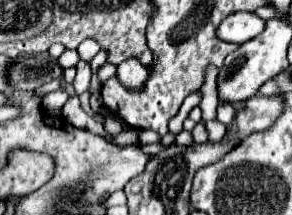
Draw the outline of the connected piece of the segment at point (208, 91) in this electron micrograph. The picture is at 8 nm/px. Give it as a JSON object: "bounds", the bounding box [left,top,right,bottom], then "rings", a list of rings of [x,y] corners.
{"bounds":[198,68,218,120],"rings":[[[210,68],[210,72],[206,72],[206,84],[200,90],[202,100],[198,106],[202,110],[202,120],[214,120],[216,118],[216,108],[218,108],[216,76],[218,76],[218,72],[214,72],[214,68]]]}

